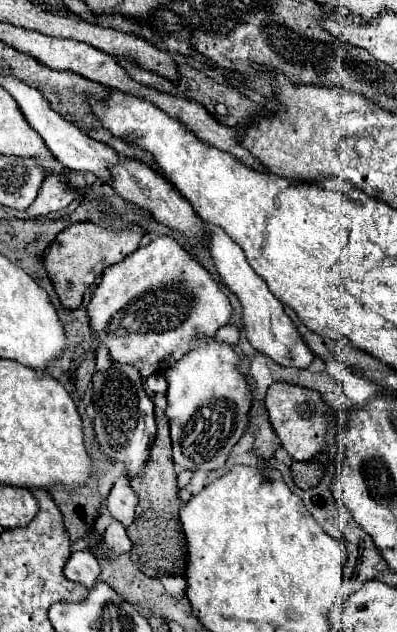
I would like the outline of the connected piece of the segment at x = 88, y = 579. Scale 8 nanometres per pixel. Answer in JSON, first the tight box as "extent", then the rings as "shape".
{"extent":[63,551,99,588],"shape":[[[90,551],[74,552],[74,557],[70,557],[63,570],[68,580],[75,580],[91,588],[91,584],[97,582],[99,576],[99,564],[95,556]]]}

